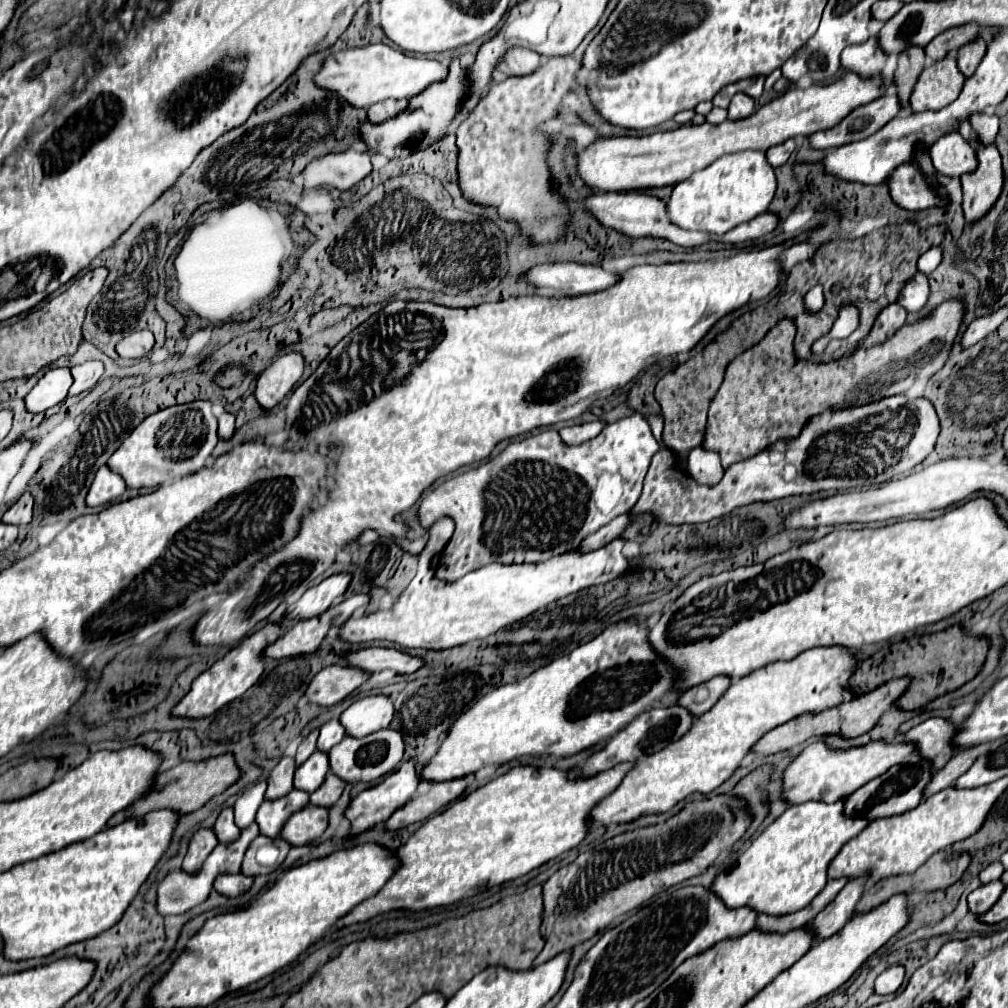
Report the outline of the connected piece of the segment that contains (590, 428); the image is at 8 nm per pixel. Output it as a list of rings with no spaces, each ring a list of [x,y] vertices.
[[[598,419],[594,423],[582,423],[582,425],[572,425],[572,427],[564,427],[560,429],[560,437],[564,443],[568,445],[578,445],[578,443],[584,443],[592,437],[596,437],[608,423]]]

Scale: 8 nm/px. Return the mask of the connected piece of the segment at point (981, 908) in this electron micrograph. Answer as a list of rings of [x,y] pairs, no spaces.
[[[1002,881],[982,885],[968,895],[968,907],[970,907],[972,913],[984,915],[1000,899],[1002,893],[1004,893],[1004,883]]]

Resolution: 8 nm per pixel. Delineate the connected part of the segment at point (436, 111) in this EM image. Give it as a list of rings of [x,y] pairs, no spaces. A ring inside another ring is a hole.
[[[454,59],[450,63],[450,73],[444,81],[430,85],[428,89],[424,89],[420,95],[416,95],[414,99],[410,99],[410,107],[406,111],[402,111],[398,117],[392,117],[390,121],[372,125],[372,123],[364,123],[360,133],[368,145],[370,153],[382,153],[390,159],[398,157],[400,151],[404,147],[416,147],[420,141],[424,141],[424,147],[432,145],[436,139],[440,139],[448,125],[454,121],[454,117],[460,113],[460,101],[466,95],[466,73],[460,71],[460,61]]]

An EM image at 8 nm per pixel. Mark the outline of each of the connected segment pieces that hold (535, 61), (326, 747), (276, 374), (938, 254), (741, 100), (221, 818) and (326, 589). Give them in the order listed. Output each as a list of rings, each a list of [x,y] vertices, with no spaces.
[[[510,49],[502,61],[498,61],[498,71],[506,75],[528,75],[540,67],[540,55],[530,49]]]
[[[332,719],[328,723],[322,725],[320,729],[320,737],[318,737],[318,751],[328,753],[336,743],[340,743],[344,739],[344,729],[340,725],[338,719]]]
[[[290,351],[286,355],[280,355],[268,369],[264,369],[256,383],[256,399],[264,409],[270,409],[278,405],[292,387],[300,381],[304,373],[306,361],[300,351]]]
[[[939,246],[933,247],[923,254],[917,263],[918,271],[925,275],[932,273],[942,261],[943,252],[940,249]]]
[[[736,93],[728,107],[728,119],[742,119],[748,117],[756,109],[756,103],[746,93]]]
[[[222,809],[222,813],[220,813],[220,815],[218,815],[218,819],[216,819],[214,833],[216,833],[218,841],[220,841],[220,843],[224,843],[224,845],[234,843],[234,841],[240,837],[240,829],[234,825],[232,809]]]
[[[336,573],[326,577],[324,581],[320,581],[318,585],[310,587],[292,607],[290,607],[290,615],[294,617],[316,617],[320,613],[324,613],[330,605],[342,601],[346,589],[350,587],[352,575],[350,573]]]

